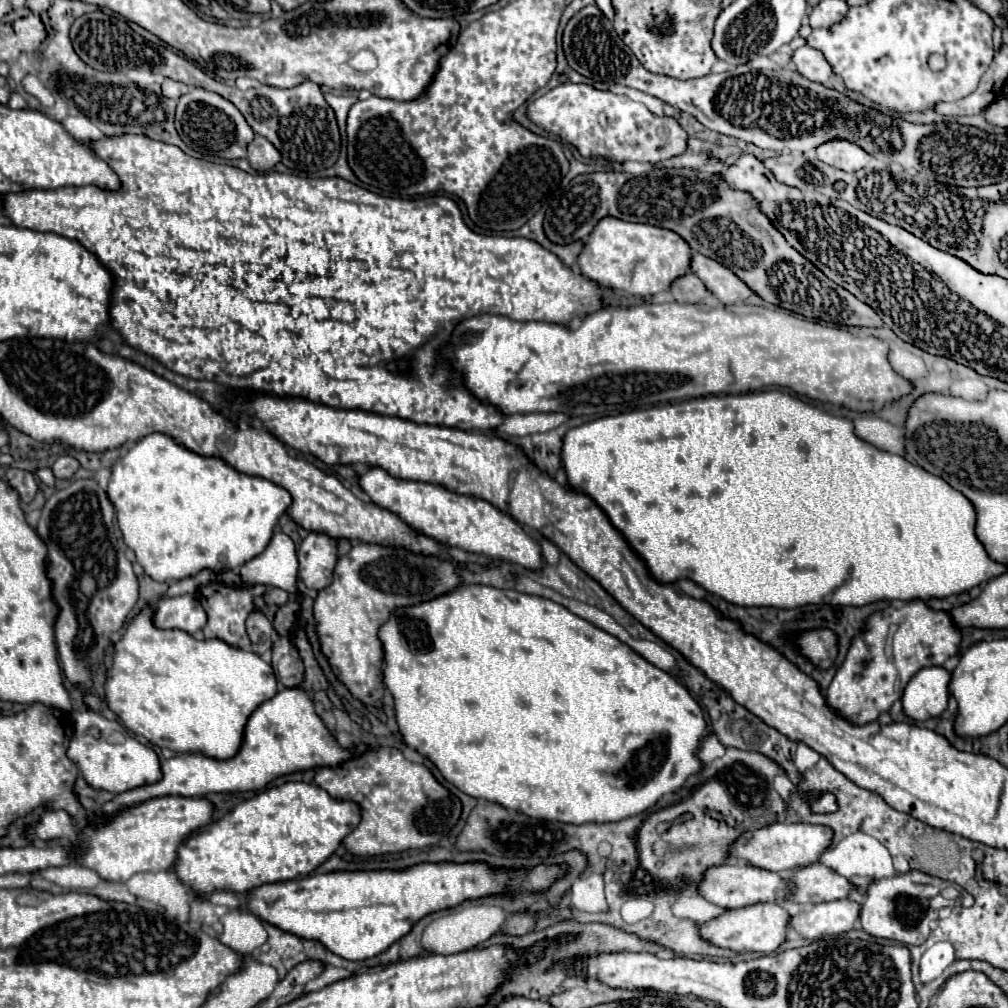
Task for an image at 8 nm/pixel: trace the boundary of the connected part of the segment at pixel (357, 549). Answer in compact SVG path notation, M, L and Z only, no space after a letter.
M356 544L348 554L338 558L334 568L334 580L330 586L318 592L314 600L316 634L320 640L320 652L328 658L328 664L354 698L364 704L380 706L384 684L382 684L382 644L378 640L378 628L386 622L388 614L398 606L412 606L424 600L442 596L458 586L458 570L452 562L438 560L434 556L416 556L404 548L384 548L376 544Z

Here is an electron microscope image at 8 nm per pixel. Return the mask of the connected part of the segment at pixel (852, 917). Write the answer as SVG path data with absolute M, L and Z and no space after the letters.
M834 900L814 904L812 910L800 912L790 918L790 928L802 938L816 940L830 934L842 934L854 928L860 916L860 904L852 900Z

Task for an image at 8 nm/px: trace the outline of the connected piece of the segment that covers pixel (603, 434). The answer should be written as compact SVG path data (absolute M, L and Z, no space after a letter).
M766 389L760 392L748 392L748 394L724 394L724 395L709 395L704 398L690 398L690 400L682 400L680 402L663 403L662 406L652 406L646 410L634 410L634 412L626 412L626 414L618 414L618 416L604 416L592 422L586 422L578 428L572 428L564 434L562 440L562 452L560 452L560 460L568 478L568 486L572 490L582 490L582 494L590 494L590 498L594 498L594 502L598 502L598 506L602 506L602 510L606 510L606 516L610 518L612 526L626 538L626 542L630 542L630 546L634 546L634 552L638 554L638 558L642 558L642 562L646 562L646 566L650 566L650 574L654 574L656 582L662 584L672 584L678 580L686 580L690 578L692 582L696 582L698 586L702 586L704 590L724 598L726 602L732 602L736 606L772 606L772 608L796 608L796 606L806 606L806 604L832 604L832 606L864 606L876 600L930 600L930 598L948 598L948 596L956 596L962 592L972 590L974 586L980 586L982 582L988 582L996 576L1000 576L1002 572L1006 572L1004 564L994 562L984 544L976 538L974 534L974 524L976 524L976 512L972 502L958 490L954 490L950 484L946 484L942 478L922 470L920 466L908 462L902 456L878 450L876 446L860 440L854 434L854 426L848 418L836 418L826 414L820 408L808 406L806 402L790 396L788 392L779 389Z

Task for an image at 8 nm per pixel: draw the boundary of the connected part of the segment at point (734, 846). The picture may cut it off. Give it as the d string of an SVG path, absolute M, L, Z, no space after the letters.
M770 824L758 830L742 832L740 838L736 838L730 844L730 858L746 860L752 866L770 870L770 872L790 872L800 866L808 866L818 860L818 856L826 850L826 846L832 840L832 830L828 826L814 826L814 824Z

